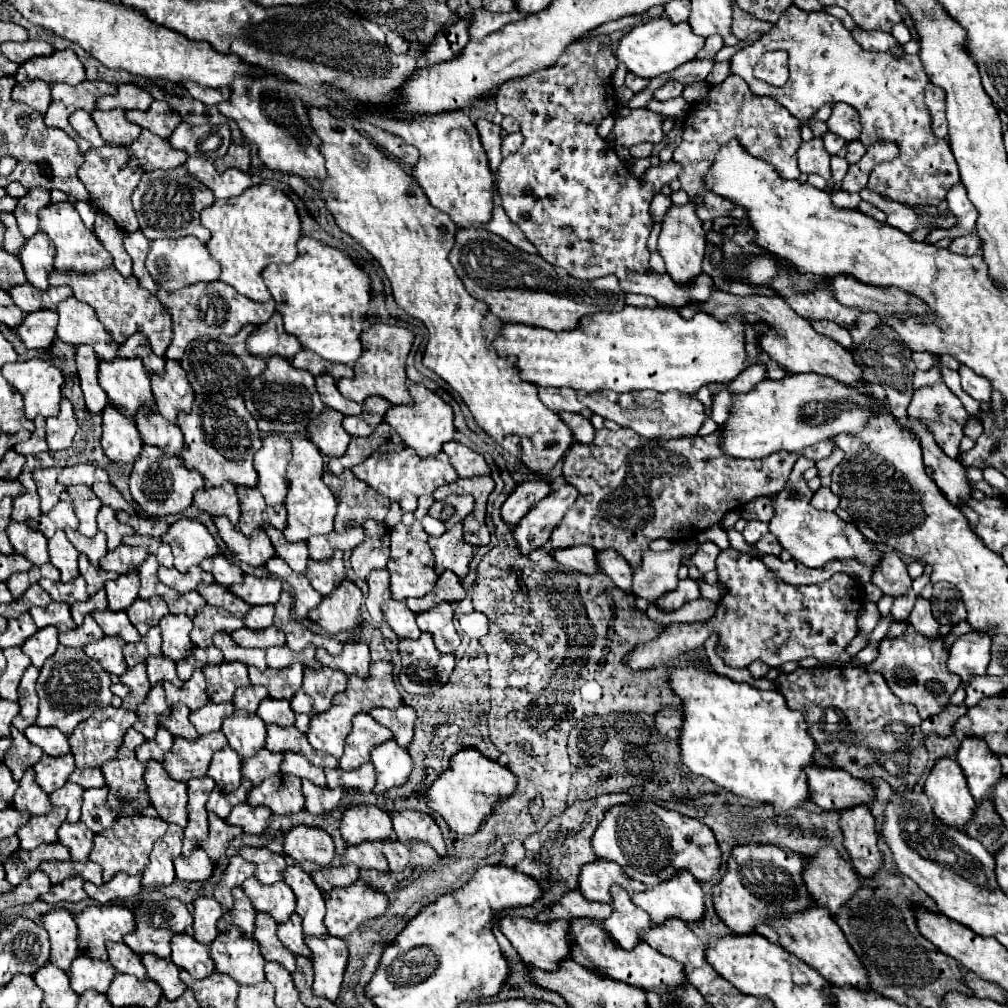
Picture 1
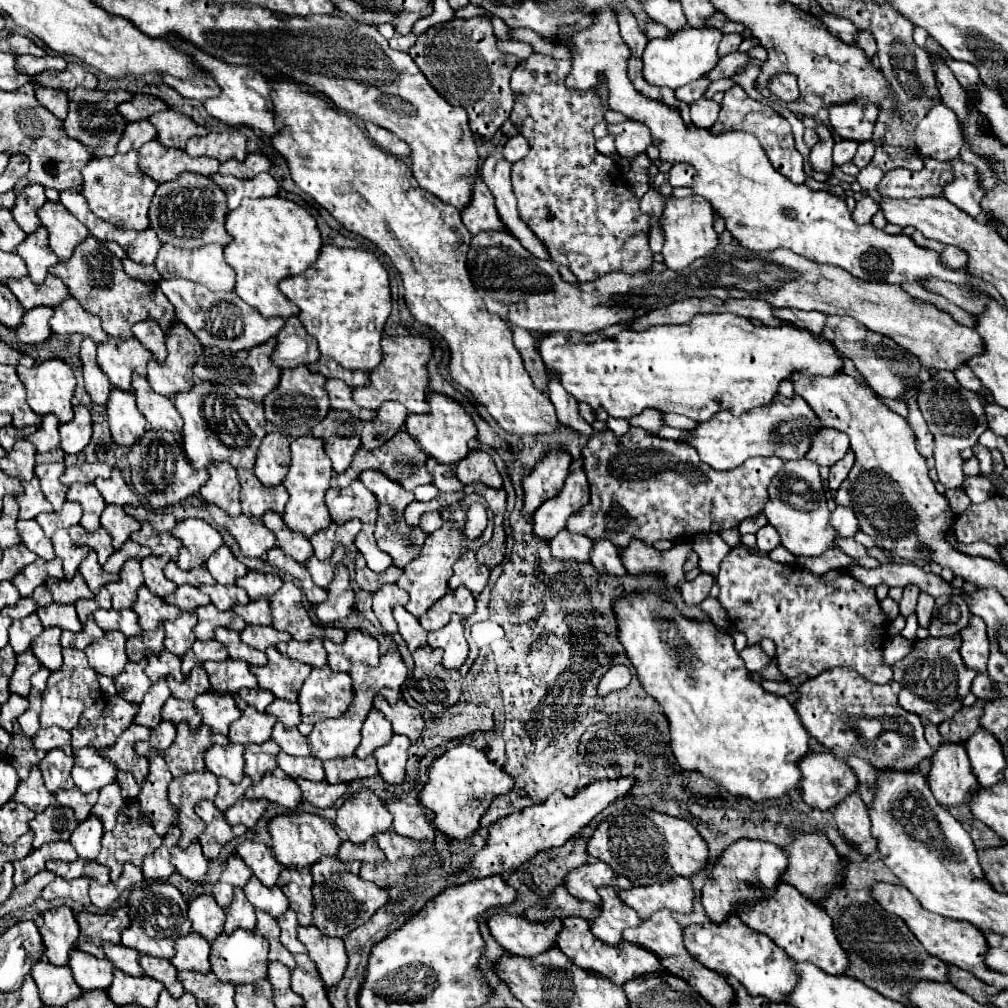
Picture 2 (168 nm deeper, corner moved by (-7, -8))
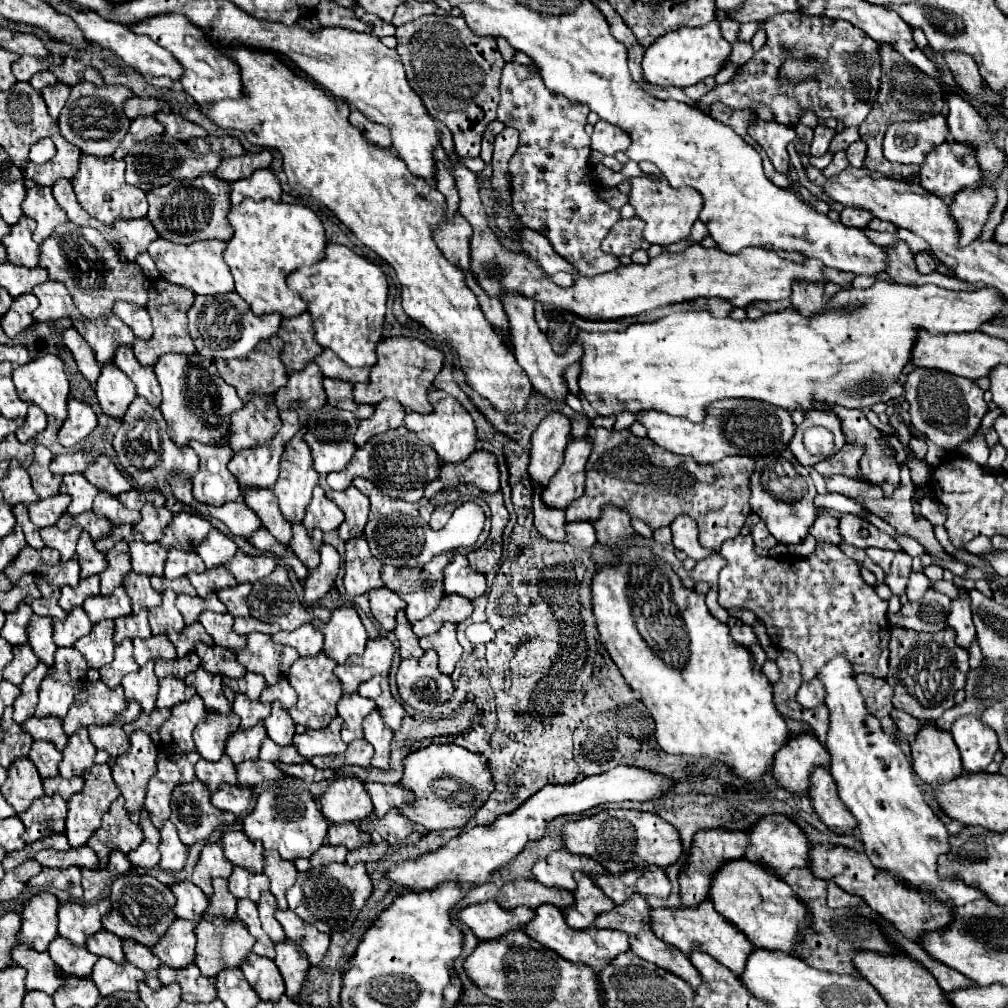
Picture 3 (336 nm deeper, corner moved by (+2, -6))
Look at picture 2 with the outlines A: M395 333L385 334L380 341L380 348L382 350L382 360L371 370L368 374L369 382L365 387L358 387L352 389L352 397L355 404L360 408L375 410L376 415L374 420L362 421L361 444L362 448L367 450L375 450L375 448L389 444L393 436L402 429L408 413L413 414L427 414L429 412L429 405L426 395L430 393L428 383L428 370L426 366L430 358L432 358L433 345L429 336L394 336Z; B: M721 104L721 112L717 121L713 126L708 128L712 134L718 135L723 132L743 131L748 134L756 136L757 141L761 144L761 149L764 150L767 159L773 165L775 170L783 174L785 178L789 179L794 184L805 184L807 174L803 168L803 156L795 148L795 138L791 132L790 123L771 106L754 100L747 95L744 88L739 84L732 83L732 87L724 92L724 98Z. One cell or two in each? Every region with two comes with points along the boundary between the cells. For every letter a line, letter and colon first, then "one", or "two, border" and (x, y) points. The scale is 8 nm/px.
A: two, border (376, 411), (387, 400), (396, 400), (408, 412)
B: one

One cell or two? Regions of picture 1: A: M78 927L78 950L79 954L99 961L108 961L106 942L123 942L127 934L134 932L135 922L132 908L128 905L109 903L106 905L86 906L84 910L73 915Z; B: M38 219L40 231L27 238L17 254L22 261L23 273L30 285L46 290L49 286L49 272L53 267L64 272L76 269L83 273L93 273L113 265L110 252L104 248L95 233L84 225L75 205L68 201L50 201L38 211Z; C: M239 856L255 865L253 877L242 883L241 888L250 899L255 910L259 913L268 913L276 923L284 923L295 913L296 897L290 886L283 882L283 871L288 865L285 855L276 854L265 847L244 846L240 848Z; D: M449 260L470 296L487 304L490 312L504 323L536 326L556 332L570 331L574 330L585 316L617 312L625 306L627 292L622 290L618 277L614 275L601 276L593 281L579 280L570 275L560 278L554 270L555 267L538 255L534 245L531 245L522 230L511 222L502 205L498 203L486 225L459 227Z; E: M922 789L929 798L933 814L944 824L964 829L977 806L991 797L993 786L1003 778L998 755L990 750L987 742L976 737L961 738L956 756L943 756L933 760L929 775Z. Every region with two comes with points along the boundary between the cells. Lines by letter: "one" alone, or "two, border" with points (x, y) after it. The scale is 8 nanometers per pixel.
A: one
B: two, border (40, 231), (49, 238), (54, 246), (53, 266)
C: two, border (253, 877), (265, 884), (282, 881)
D: two, border (482, 226), (520, 249), (536, 253)
E: two, border (955, 757), (954, 760), (962, 770), (967, 788), (977, 801)

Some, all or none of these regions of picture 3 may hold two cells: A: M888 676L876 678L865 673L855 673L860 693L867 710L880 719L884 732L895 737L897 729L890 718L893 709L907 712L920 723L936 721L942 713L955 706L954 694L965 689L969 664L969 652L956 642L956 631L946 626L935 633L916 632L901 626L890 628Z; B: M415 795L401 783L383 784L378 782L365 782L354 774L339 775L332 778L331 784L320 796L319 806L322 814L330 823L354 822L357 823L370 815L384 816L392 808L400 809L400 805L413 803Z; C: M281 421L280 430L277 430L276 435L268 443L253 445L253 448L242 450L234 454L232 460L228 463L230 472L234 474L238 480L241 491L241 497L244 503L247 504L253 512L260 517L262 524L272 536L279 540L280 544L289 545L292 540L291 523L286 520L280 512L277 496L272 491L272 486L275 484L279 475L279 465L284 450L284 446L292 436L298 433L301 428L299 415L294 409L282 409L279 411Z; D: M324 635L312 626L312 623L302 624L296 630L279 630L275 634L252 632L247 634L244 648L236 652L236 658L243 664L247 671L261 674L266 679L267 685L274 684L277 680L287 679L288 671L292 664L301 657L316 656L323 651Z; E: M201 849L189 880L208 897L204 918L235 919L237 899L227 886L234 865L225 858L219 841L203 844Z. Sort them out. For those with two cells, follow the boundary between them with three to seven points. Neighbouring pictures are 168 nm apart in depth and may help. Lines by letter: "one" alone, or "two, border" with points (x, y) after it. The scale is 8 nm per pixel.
A: two, border (885, 679), (893, 691), (891, 704), (894, 708)
B: two, border (364, 783), (363, 787), (372, 803), (373, 814)
C: two, border (271, 489), (269, 487), (255, 486), (242, 490)
D: two, border (271, 635), (270, 638), (275, 643), (282, 643), (293, 647), (300, 657)
E: two, border (226, 879), (216, 876), (211, 881), (212, 892), (208, 897)

